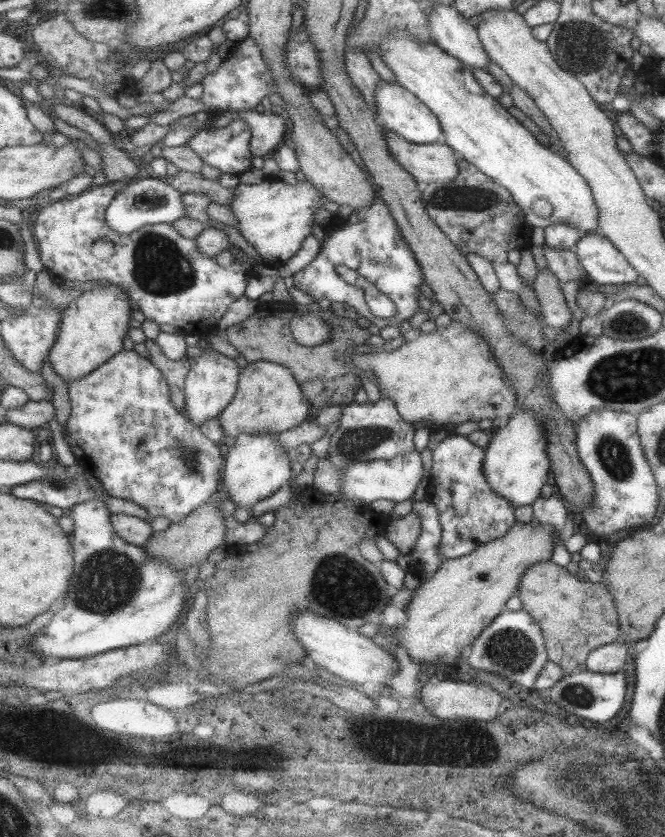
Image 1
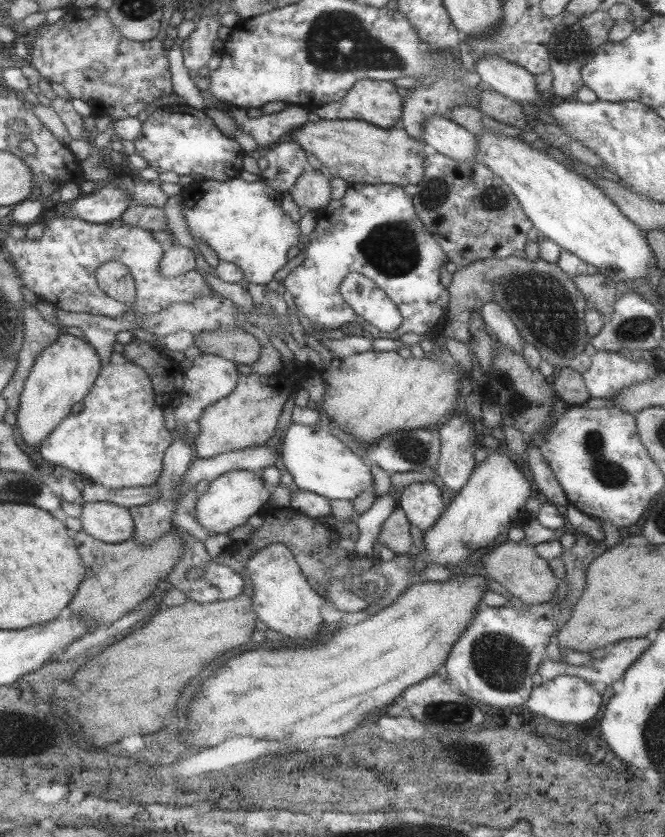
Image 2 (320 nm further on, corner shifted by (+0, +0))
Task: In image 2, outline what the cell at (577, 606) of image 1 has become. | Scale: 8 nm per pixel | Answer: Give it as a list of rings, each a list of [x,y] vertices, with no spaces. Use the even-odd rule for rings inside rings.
[[[507,539],[484,549],[487,549],[487,552],[484,552],[480,558],[483,572],[527,606],[547,602],[551,600],[553,593],[559,590],[558,578],[551,573],[548,561],[537,556],[531,545],[519,544]]]

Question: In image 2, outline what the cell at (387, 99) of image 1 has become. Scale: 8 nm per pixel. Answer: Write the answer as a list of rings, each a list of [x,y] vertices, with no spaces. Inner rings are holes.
[[[428,116],[422,124],[421,141],[455,162],[476,159],[475,135],[448,118]]]

